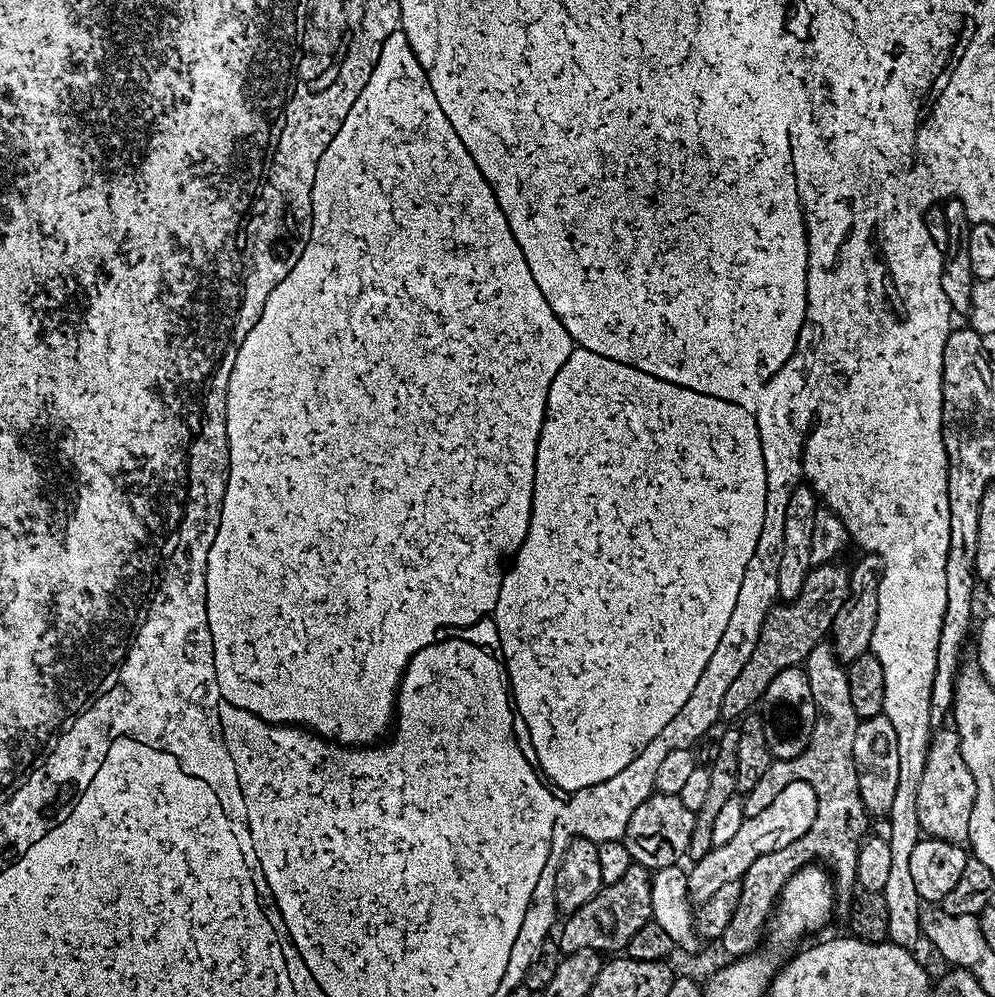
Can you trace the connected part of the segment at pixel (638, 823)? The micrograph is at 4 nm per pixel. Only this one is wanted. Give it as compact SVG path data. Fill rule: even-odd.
M656 792L646 797L638 806L638 810L630 814L630 822L622 839L635 863L646 869L655 870L671 864L680 864L688 856L690 838L694 834L695 825L696 813L682 806L679 796Z

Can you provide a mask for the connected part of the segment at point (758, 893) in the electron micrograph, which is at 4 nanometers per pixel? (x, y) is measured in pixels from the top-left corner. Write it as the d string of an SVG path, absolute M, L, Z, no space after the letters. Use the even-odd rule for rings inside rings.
M828 642L814 646L802 667L808 675L810 694L814 694L816 725L810 746L804 751L804 760L796 764L796 772L800 772L800 776L808 776L806 783L814 786L818 798L818 814L814 818L814 826L810 826L810 830L806 830L806 834L802 834L798 842L790 842L790 846L774 850L774 854L762 854L762 858L755 860L750 870L746 870L740 881L738 906L719 938L719 943L724 944L732 958L755 953L761 947L760 939L765 939L770 917L780 898L780 890L800 868L807 868L817 862L827 868L834 877L834 900L837 905L851 905L858 888L858 850L869 831L870 817L864 809L858 790L858 774L854 762L854 734L858 717L850 702L848 674L835 647Z

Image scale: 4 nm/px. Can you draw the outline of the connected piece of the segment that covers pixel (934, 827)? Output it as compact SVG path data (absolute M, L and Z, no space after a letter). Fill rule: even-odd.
M955 730L937 731L928 746L922 786L918 786L918 822L925 837L963 845L970 830L970 810L974 810L976 787L966 762L962 762L960 739Z

